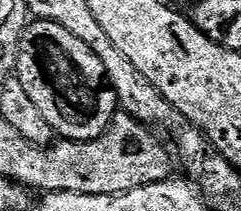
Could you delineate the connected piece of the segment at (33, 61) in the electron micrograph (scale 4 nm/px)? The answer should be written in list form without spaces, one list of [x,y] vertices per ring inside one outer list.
[[[32,19],[28,23],[19,47],[17,79],[21,86],[25,86],[25,94],[29,94],[29,99],[37,105],[37,110],[41,110],[41,118],[49,122],[56,137],[65,140],[96,140],[115,117],[115,92],[107,82],[107,71],[105,66],[101,66],[101,58],[97,58],[97,54],[93,54],[93,50],[89,50],[81,38],[69,34],[65,26],[57,26],[57,22]]]

